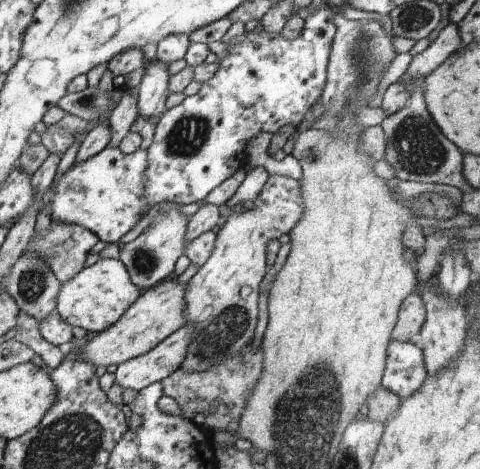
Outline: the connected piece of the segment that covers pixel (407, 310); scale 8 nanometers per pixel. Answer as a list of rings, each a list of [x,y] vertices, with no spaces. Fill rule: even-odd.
[[[418,291],[412,292],[404,298],[400,306],[396,326],[392,330],[391,340],[410,342],[418,336],[426,320],[426,308]]]

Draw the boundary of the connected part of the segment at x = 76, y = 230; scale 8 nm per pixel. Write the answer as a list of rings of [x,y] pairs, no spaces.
[[[51,220],[50,228],[46,230],[46,233],[34,233],[34,236],[28,242],[28,246],[26,246],[25,252],[34,252],[36,256],[40,256],[50,266],[50,270],[54,272],[54,276],[60,282],[68,282],[84,268],[88,255],[97,250],[101,245],[98,236],[90,232],[90,230],[86,230],[83,226],[64,224],[64,222]]]

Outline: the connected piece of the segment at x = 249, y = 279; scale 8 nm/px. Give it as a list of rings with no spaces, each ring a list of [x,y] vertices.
[[[270,175],[255,199],[254,206],[252,209],[237,209],[223,219],[210,258],[200,266],[188,283],[184,296],[184,318],[188,322],[184,326],[192,326],[194,332],[192,342],[188,346],[188,354],[181,364],[182,370],[186,372],[202,372],[214,364],[222,364],[224,360],[238,356],[244,350],[244,346],[252,342],[258,322],[259,287],[269,267],[266,262],[268,243],[272,239],[280,238],[282,234],[289,234],[302,218],[304,202],[300,182],[288,176]]]

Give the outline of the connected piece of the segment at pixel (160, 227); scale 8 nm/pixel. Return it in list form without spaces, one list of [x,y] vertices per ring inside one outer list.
[[[166,202],[138,237],[120,248],[120,262],[127,268],[130,280],[138,286],[141,292],[174,276],[174,264],[187,247],[186,229],[188,223],[188,216],[180,212],[178,204]]]

